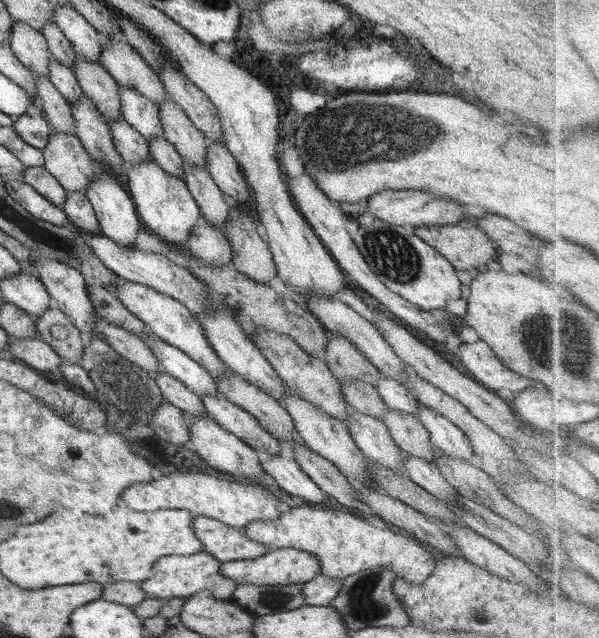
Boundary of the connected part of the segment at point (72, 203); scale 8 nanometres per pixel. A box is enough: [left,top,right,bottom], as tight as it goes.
[62,192,100,233]

